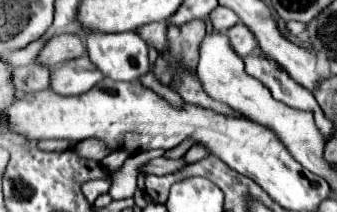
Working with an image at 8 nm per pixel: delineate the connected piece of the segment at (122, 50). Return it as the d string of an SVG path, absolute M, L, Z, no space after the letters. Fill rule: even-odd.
M83 28L81 36L91 62L113 80L137 80L149 70L147 44L135 32L105 34Z

